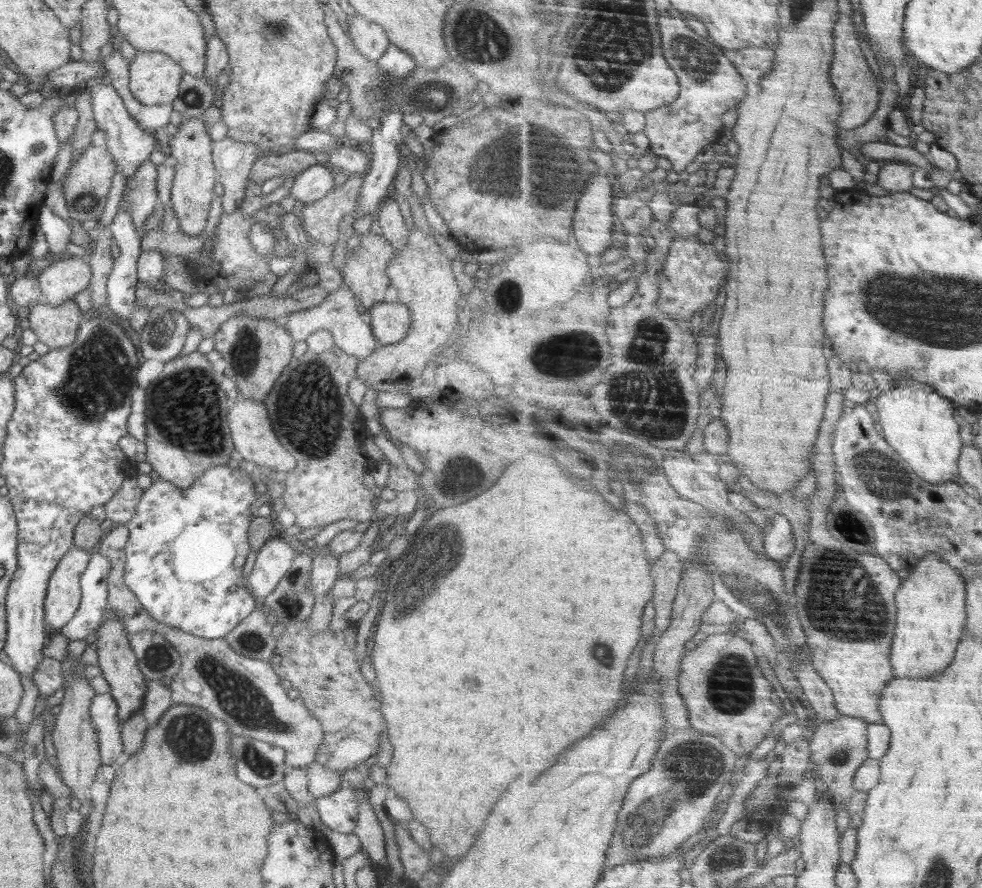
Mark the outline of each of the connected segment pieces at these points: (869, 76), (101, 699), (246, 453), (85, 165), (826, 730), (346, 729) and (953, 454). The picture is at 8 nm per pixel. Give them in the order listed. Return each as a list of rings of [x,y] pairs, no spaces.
[[[841,15],[835,28],[835,49],[836,55],[833,62],[830,76],[834,80],[835,87],[842,95],[841,121],[839,126],[842,129],[852,130],[853,128],[860,128],[864,124],[868,124],[874,114],[880,108],[880,100],[882,100],[881,84],[878,82],[878,76],[874,74],[874,70],[870,68],[870,62],[864,54],[864,48],[860,44],[860,38],[856,33],[857,25],[855,19],[852,20],[850,16]]]
[[[108,692],[96,694],[89,706],[92,724],[98,731],[101,764],[118,762],[120,758],[128,758],[124,754],[124,744],[120,736],[121,725],[117,719],[118,707],[114,697]]]
[[[240,396],[238,402],[230,404],[229,422],[234,448],[242,454],[244,460],[250,460],[255,464],[258,462],[258,467],[268,476],[271,471],[276,471],[278,478],[289,475],[288,472],[295,469],[296,460],[282,448],[282,444],[278,444],[278,438],[274,436],[274,430],[270,426],[268,412],[266,412],[264,404],[256,402],[256,400],[246,400]]]
[[[88,145],[77,158],[77,161],[69,166],[67,175],[63,177],[63,193],[69,216],[76,221],[97,220],[108,200],[108,191],[113,185],[115,162],[108,152],[106,145]]]
[[[844,716],[834,722],[821,722],[811,740],[812,762],[807,780],[820,779],[834,792],[836,807],[848,807],[849,826],[862,826],[866,815],[869,794],[858,790],[855,784],[858,770],[870,760],[870,730],[868,720],[856,716]]]
[[[306,619],[293,622],[277,639],[269,660],[274,672],[298,690],[306,709],[321,722],[324,741],[318,748],[315,762],[339,773],[354,770],[371,757],[378,756],[380,734],[386,730],[386,722],[378,708],[380,700],[374,696],[378,690],[366,684],[354,652],[357,630],[352,621],[337,633],[330,626],[314,633],[308,628]]]
[[[894,378],[896,389],[886,390],[875,403],[879,412],[879,422],[884,436],[895,446],[895,450],[911,464],[911,467],[928,482],[938,485],[950,481],[961,481],[961,465],[959,464],[965,441],[961,435],[961,423],[957,420],[953,400],[934,392],[929,384],[916,379]]]

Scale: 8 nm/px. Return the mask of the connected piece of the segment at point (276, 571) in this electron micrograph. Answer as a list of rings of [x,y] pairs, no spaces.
[[[277,533],[257,552],[248,588],[256,600],[266,598],[288,572],[295,557],[294,543]]]

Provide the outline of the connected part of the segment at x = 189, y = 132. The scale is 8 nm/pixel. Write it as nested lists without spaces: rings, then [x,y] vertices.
[[[191,118],[177,126],[176,134],[169,138],[168,144],[171,156],[176,158],[177,162],[171,189],[171,209],[174,210],[180,230],[186,235],[197,237],[205,231],[211,217],[210,202],[216,195],[213,190],[219,180],[218,171],[213,163],[213,141],[202,118]]]

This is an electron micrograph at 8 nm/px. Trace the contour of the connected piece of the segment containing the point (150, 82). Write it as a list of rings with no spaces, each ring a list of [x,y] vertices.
[[[137,51],[134,61],[129,64],[129,89],[132,96],[148,106],[171,104],[178,96],[179,84],[185,70],[163,52]]]

